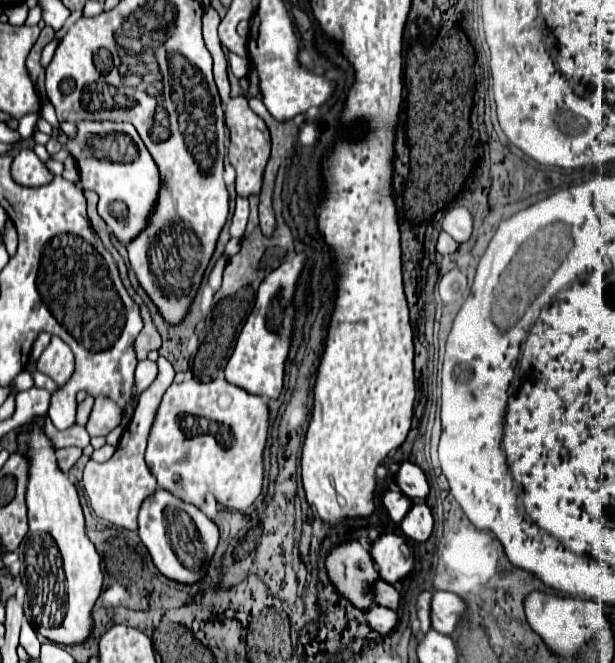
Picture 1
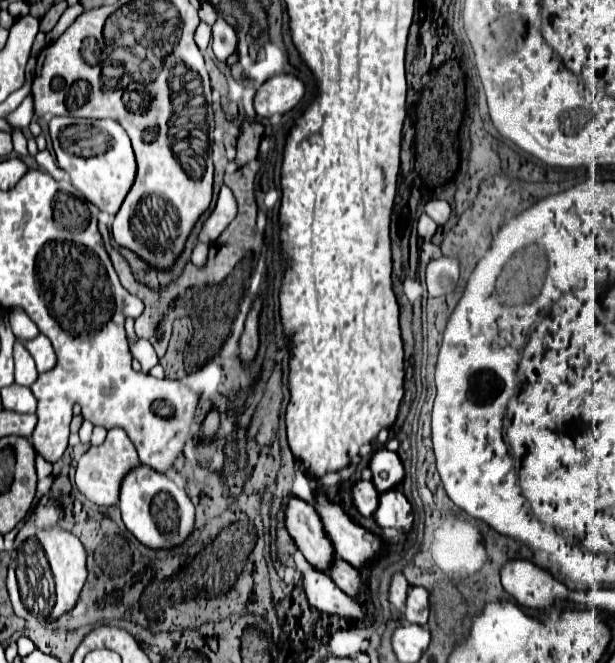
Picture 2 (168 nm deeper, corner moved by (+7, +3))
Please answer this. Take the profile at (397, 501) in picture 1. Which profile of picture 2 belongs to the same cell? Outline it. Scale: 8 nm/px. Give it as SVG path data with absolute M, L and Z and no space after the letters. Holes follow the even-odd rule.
M359 480L351 486L351 498L363 516L371 516L379 504L379 492L367 480Z

